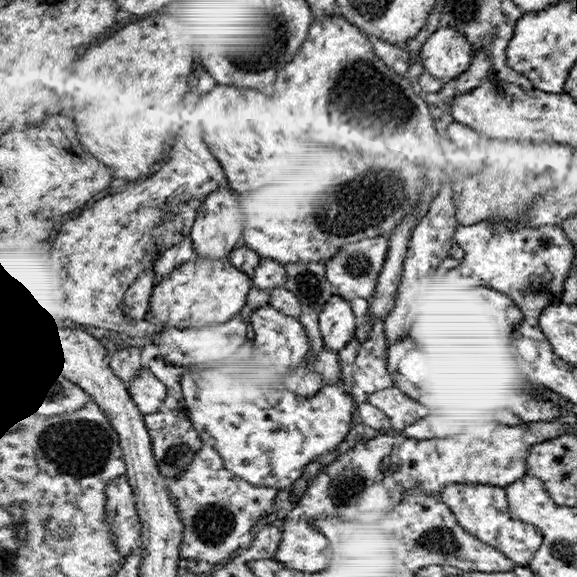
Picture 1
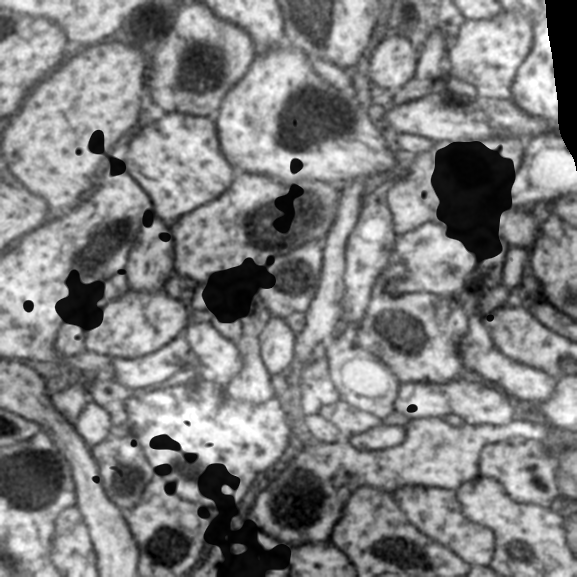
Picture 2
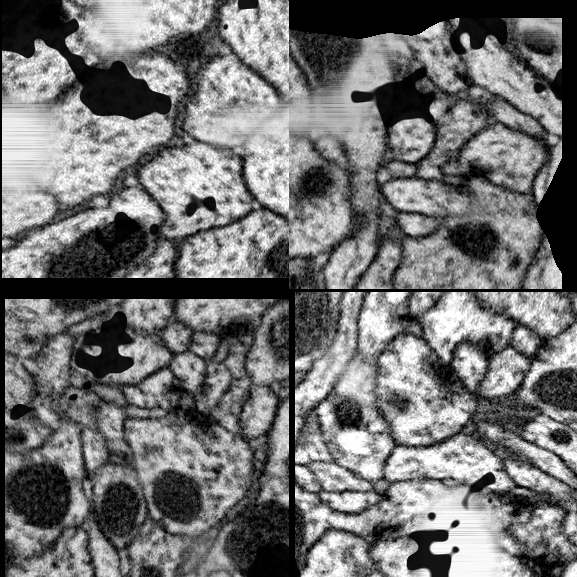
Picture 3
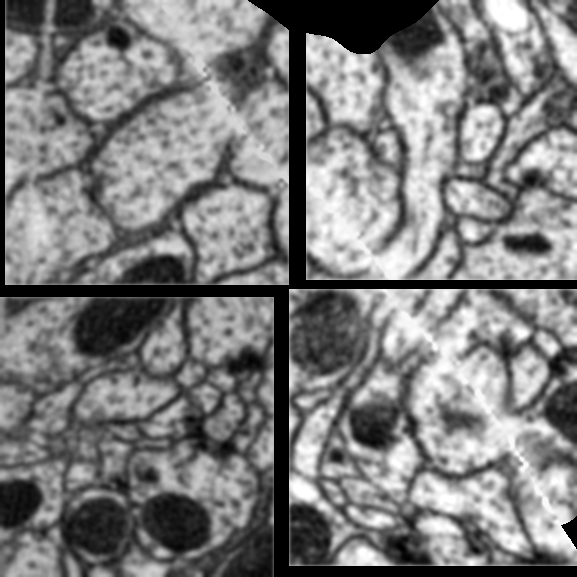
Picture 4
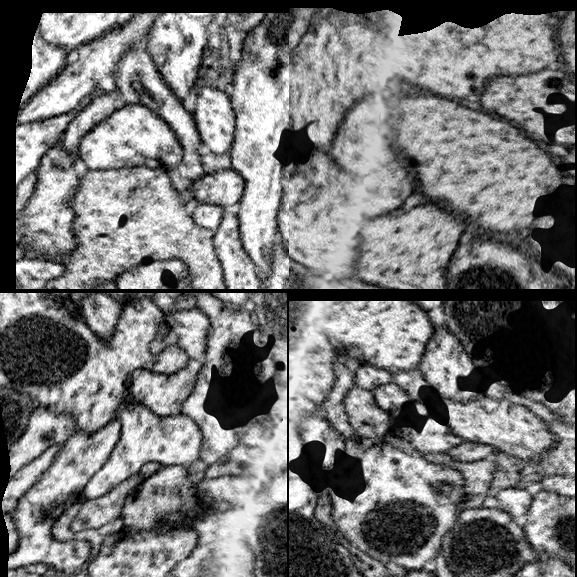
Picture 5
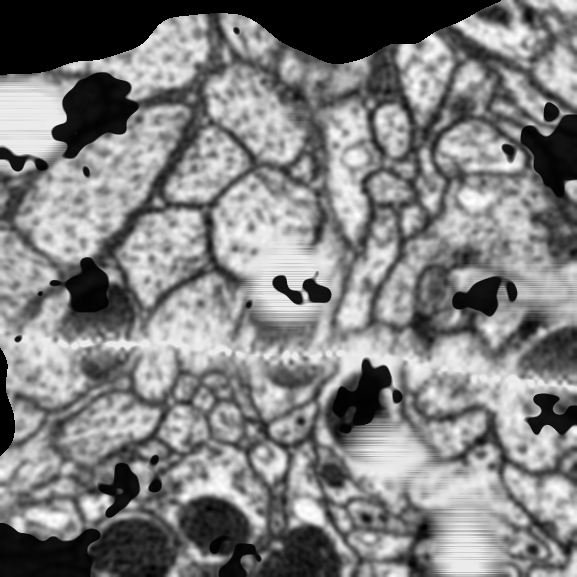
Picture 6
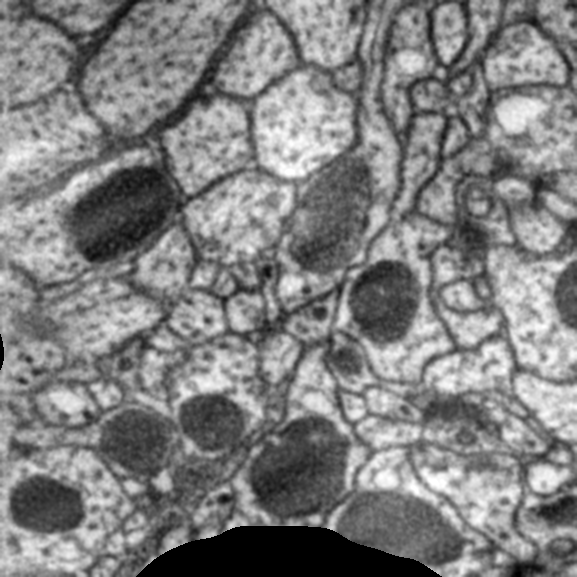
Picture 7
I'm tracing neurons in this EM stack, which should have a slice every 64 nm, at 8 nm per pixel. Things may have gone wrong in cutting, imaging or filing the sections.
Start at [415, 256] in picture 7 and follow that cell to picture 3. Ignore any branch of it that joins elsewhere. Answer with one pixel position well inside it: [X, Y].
[361, 441]

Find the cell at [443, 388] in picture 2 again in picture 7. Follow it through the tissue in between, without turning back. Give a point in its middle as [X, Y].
[489, 370]

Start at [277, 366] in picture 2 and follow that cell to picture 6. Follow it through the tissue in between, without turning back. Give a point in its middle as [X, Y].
[269, 460]

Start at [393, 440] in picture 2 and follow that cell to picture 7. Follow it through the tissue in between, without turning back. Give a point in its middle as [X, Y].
[380, 433]

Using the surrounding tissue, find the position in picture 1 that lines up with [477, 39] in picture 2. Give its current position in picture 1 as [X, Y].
[531, 34]

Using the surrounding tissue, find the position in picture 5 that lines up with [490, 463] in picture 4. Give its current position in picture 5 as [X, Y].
[138, 399]

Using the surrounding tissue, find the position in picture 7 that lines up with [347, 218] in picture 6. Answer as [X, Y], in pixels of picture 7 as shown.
[398, 125]

